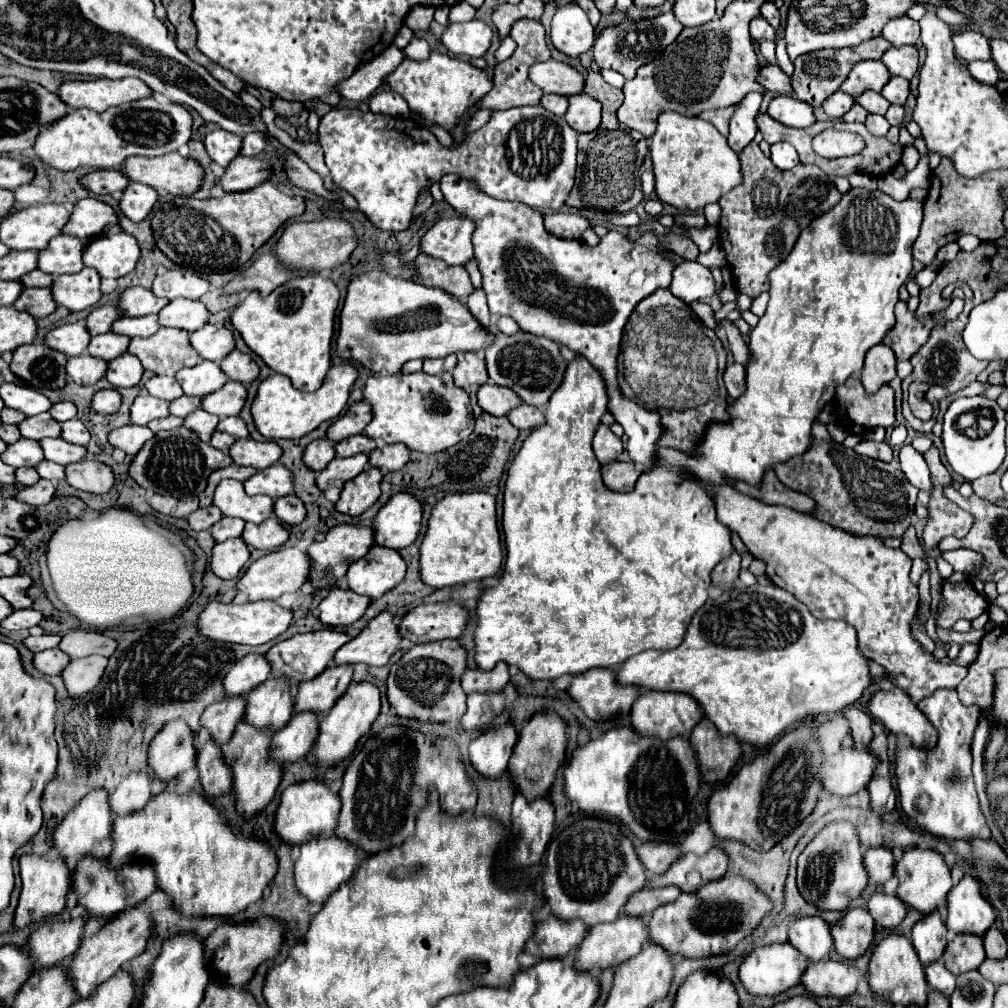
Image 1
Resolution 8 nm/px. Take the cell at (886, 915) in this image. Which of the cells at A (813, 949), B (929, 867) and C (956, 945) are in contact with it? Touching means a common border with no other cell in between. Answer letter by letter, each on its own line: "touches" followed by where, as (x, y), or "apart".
A: apart
B: touches (901, 902)
C: apart

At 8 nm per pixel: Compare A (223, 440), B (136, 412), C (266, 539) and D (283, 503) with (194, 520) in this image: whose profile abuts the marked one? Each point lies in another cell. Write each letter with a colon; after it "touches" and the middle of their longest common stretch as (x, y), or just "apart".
A: apart
B: apart
C: apart
D: apart

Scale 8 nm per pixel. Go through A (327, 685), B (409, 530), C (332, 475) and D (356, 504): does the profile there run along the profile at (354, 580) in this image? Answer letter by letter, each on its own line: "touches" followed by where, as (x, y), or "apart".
A: apart
B: touches (386, 547)
C: apart
D: apart

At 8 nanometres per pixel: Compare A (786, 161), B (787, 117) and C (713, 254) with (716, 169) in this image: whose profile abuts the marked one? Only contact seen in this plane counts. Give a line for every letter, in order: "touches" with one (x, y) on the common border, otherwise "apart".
A: apart
B: apart
C: apart

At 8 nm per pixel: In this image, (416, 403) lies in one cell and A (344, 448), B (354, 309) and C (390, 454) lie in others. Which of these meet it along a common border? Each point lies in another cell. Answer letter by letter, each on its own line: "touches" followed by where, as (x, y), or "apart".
A: touches (370, 438)
B: touches (388, 374)
C: touches (397, 443)

